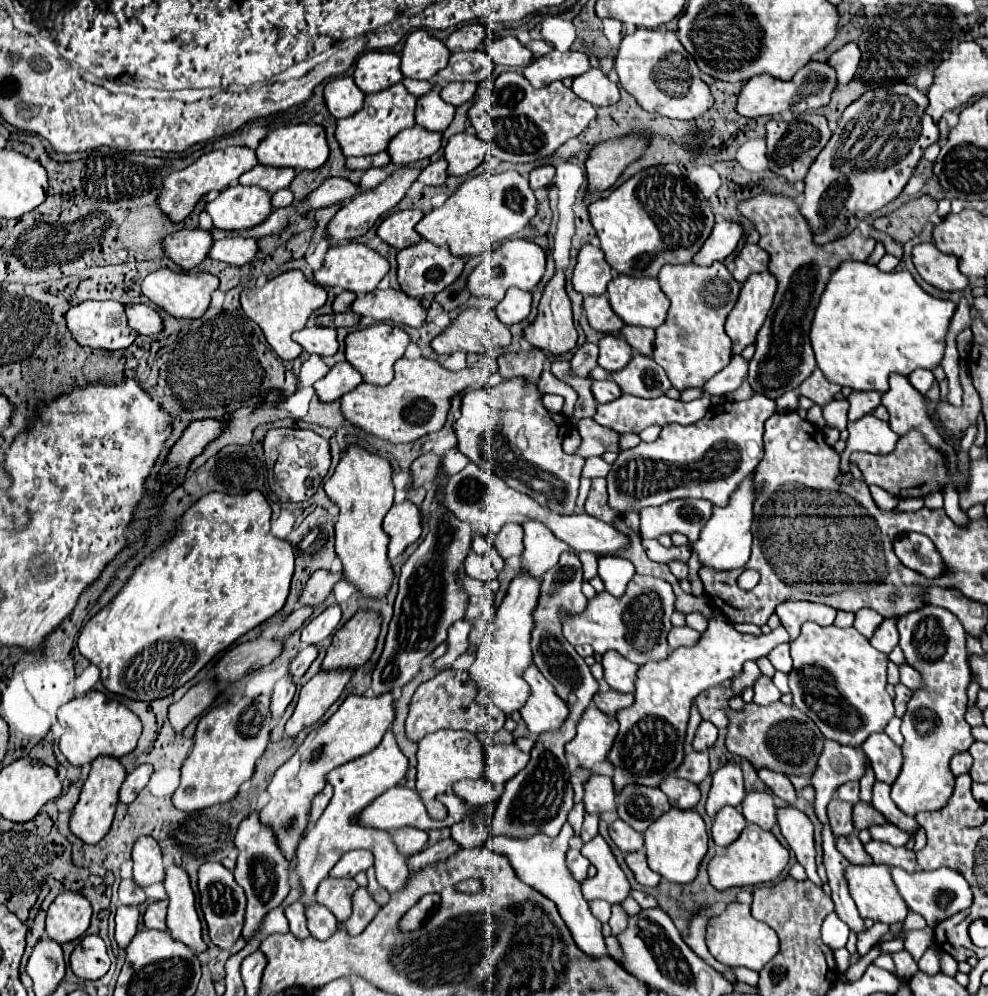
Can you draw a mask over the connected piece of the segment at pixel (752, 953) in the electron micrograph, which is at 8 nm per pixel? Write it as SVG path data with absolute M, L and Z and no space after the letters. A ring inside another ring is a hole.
M730 903L726 909L710 921L708 933L706 933L706 945L714 959L728 967L748 967L754 971L760 971L776 953L778 953L778 935L774 929L762 921L756 921L750 915L750 905L742 903Z

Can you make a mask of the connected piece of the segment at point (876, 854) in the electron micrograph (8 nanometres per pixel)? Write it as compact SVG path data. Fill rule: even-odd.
M870 841L864 845L866 853L872 857L874 863L884 863L890 867L902 867L906 871L916 871L918 863L916 863L916 855L914 851L906 849L906 847L894 847L890 843L882 843L882 841Z

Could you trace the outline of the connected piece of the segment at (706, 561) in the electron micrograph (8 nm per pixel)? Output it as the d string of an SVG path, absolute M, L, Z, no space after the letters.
M752 473L738 485L738 489L732 493L726 507L714 507L710 523L706 523L706 527L700 533L700 539L694 543L694 549L702 565L710 565L718 571L742 569L746 565L746 561L750 559L750 545L752 545L754 499L756 499L756 485L754 485L754 473Z

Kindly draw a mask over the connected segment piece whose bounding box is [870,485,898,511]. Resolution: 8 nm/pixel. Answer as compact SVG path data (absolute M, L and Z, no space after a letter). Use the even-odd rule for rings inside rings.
M872 485L870 487L870 493L872 493L872 499L874 499L876 507L882 509L882 511L892 511L896 507L896 503L898 503L898 499L894 495L890 495L886 491L880 491L880 487L874 487Z

